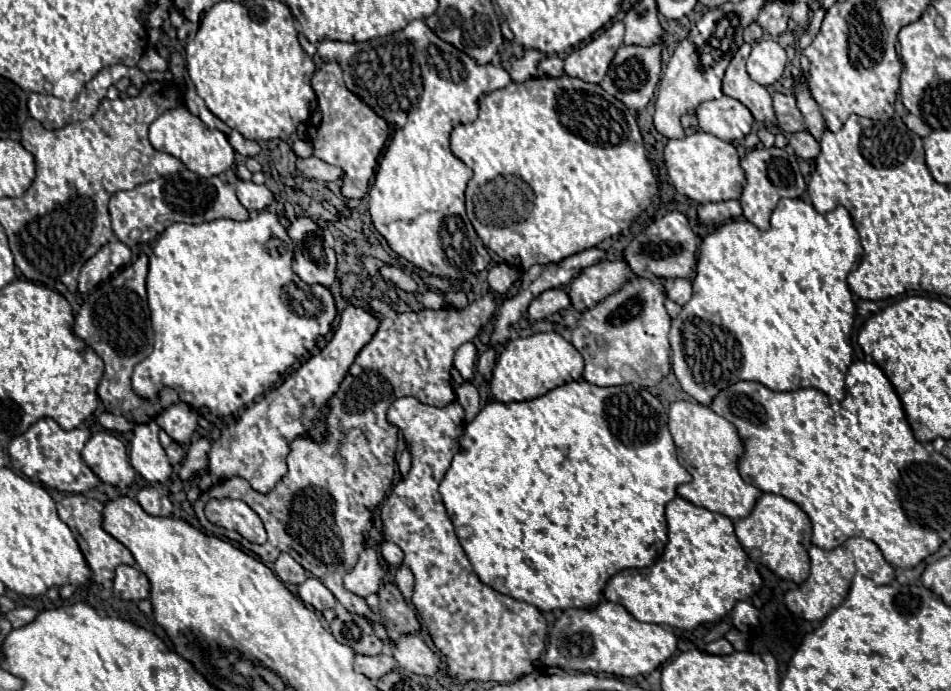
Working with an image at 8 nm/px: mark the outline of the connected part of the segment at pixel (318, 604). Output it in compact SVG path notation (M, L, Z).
M309 577L307 581L303 581L297 587L297 595L303 599L303 603L311 605L317 611L325 611L325 609L335 609L337 607L337 599L333 597L333 593L315 577Z

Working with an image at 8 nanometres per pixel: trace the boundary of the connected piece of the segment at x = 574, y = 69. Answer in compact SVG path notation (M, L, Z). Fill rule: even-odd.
M615 21L611 29L605 29L593 41L571 51L565 57L565 73L587 83L601 83L607 75L611 59L615 57L615 51L623 45L623 31L623 23Z

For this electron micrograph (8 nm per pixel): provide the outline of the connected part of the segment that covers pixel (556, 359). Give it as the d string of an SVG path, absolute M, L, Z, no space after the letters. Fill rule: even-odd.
M557 331L547 333L535 333L525 339L515 339L505 345L501 351L491 379L491 391L497 401L525 401L545 395L547 391L569 383L569 381L581 381L583 379L583 357L573 349L573 345L559 335Z

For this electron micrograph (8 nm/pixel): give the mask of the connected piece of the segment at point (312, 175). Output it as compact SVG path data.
M297 157L297 169L301 171L303 177L319 181L337 181L339 177L343 177L343 169L329 165L316 157L307 157L307 159Z

